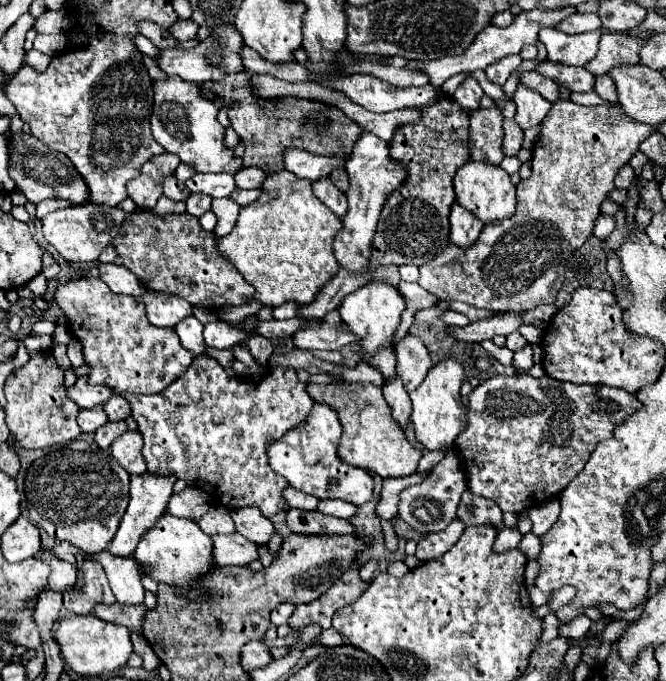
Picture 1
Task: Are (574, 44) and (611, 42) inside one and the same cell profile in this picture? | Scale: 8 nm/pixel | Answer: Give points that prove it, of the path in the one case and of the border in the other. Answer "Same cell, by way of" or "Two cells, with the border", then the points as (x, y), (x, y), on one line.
Two cells, with the border (585, 66), (587, 65), (587, 63), (589, 63), (589, 61), (592, 61), (597, 56), (599, 41), (601, 40), (601, 37), (604, 35), (605, 31)

